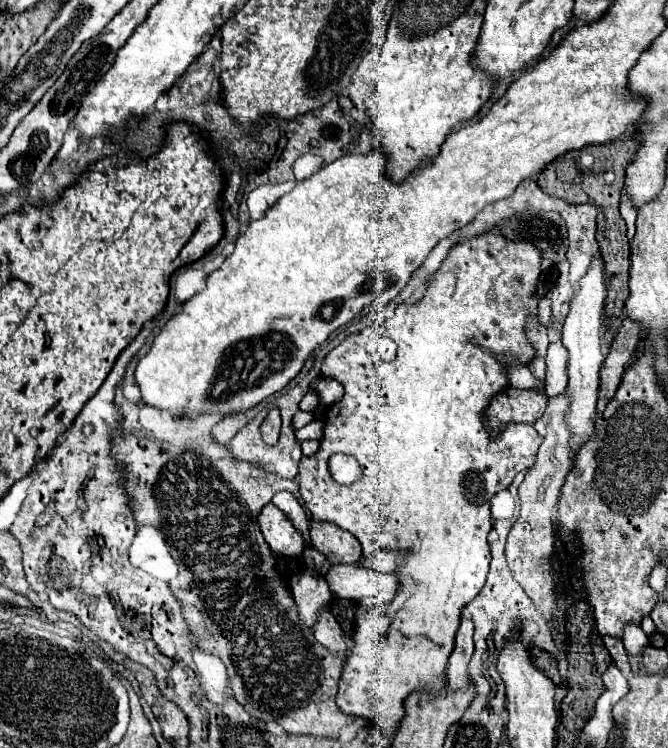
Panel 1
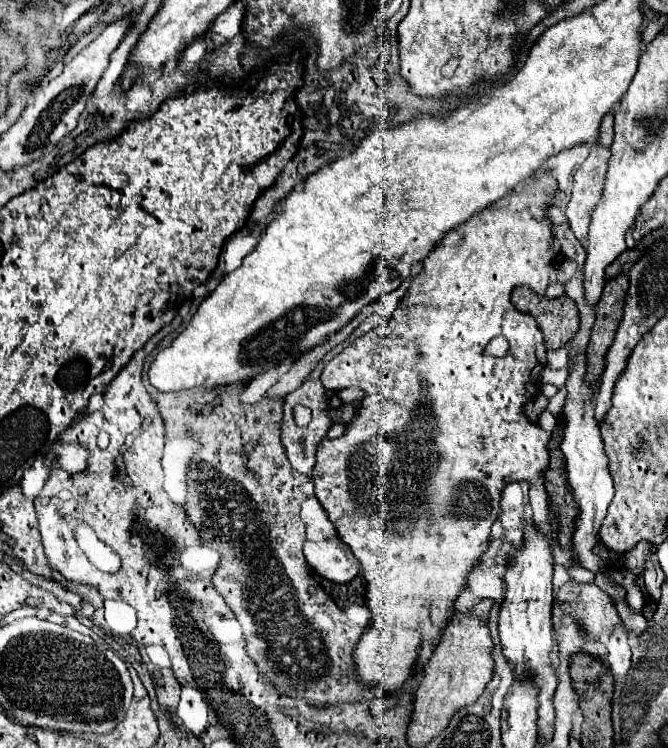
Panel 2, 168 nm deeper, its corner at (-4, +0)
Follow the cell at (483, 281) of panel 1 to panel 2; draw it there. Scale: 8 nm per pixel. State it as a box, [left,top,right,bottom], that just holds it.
[310,172,556,690]

